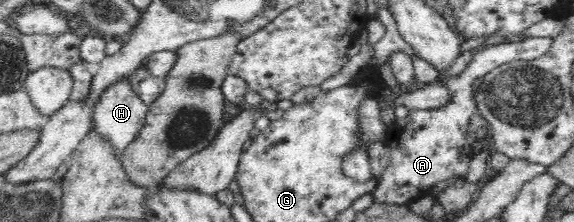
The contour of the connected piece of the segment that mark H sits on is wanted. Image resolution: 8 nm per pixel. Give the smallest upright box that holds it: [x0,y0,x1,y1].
[93,77,149,158]

